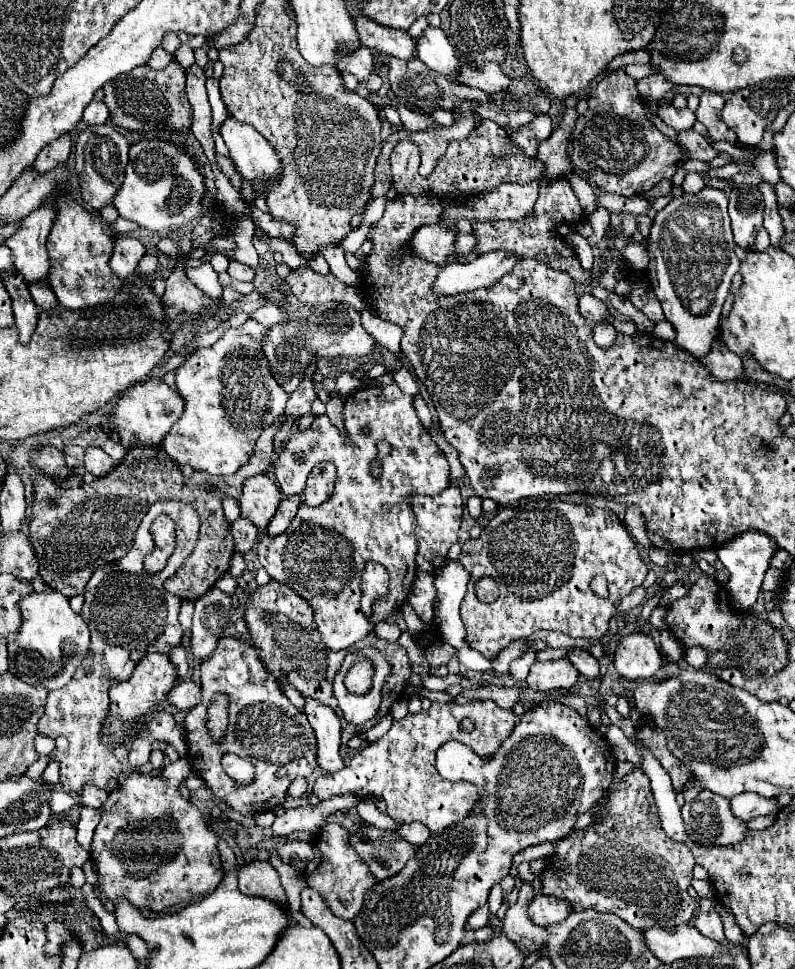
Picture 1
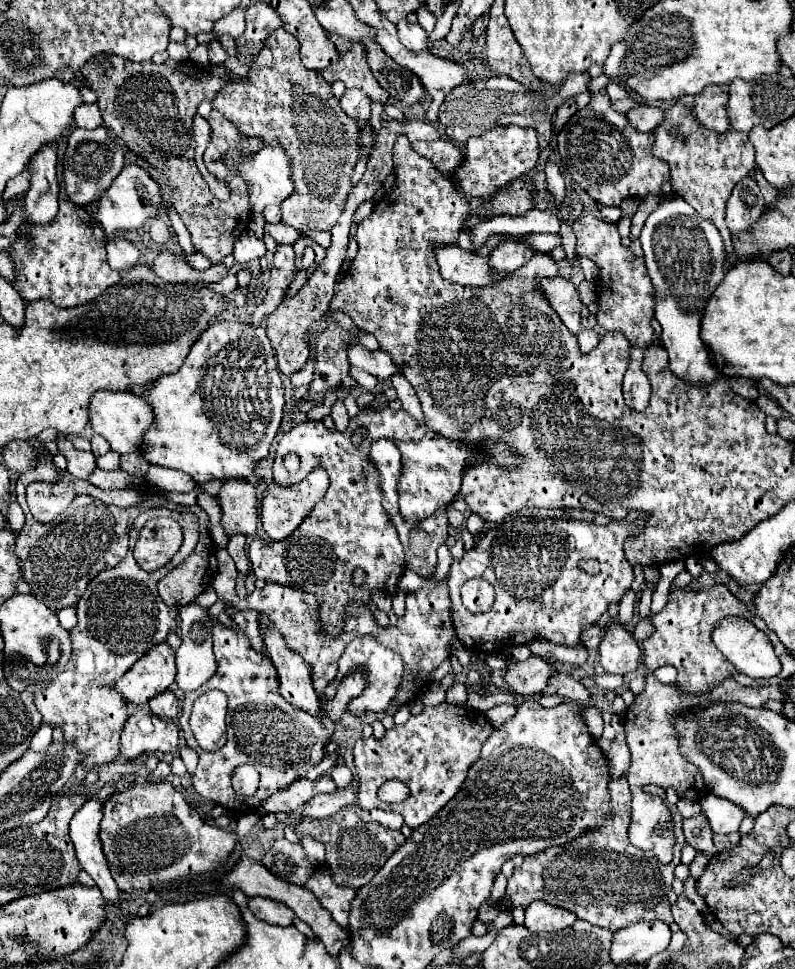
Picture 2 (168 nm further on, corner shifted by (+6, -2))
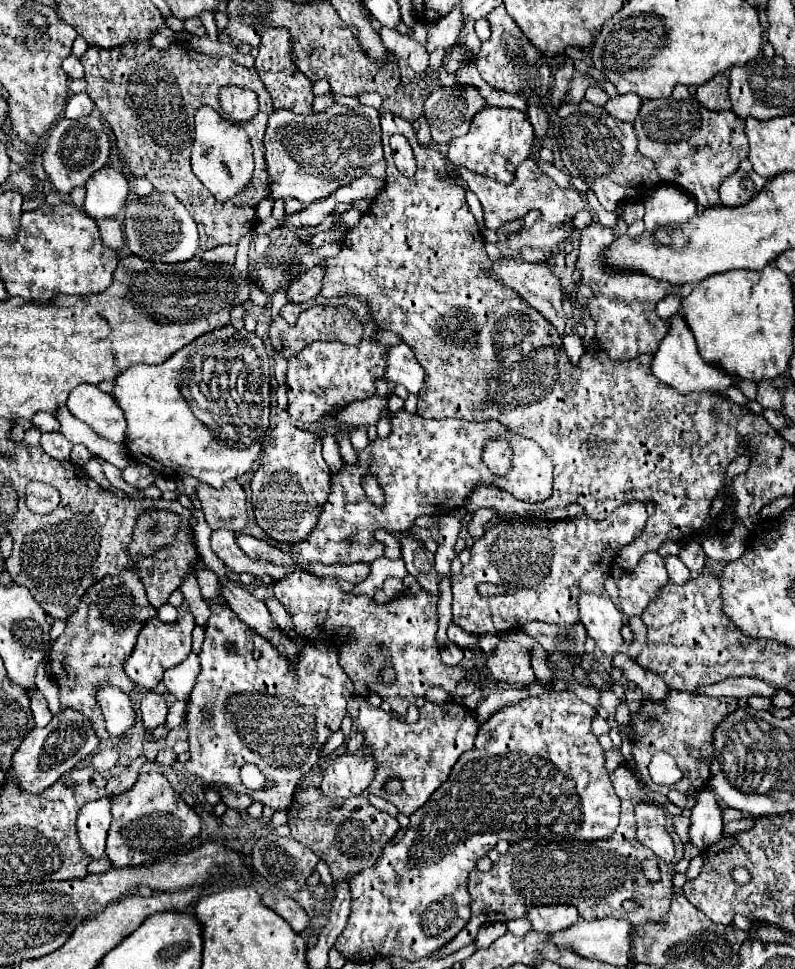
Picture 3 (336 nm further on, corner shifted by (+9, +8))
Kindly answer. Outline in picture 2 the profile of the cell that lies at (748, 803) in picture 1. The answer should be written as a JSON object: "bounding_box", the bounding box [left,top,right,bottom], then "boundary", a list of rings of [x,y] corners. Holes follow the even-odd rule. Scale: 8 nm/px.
{"bounding_box":[701,795,745,833],"boundary":[[[715,795],[703,797],[701,811],[705,813],[715,833],[733,833],[739,829],[741,821],[745,819],[745,811],[741,811],[741,807],[735,807],[735,803],[729,803],[727,799]]]}

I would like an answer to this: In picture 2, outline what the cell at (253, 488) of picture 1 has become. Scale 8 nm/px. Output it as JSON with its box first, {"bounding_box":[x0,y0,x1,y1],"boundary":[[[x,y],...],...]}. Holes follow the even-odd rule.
{"bounding_box":[219,481,259,535],"boundary":[[[227,481],[219,491],[219,505],[223,509],[223,527],[229,535],[255,535],[259,521],[257,489],[251,481]]]}

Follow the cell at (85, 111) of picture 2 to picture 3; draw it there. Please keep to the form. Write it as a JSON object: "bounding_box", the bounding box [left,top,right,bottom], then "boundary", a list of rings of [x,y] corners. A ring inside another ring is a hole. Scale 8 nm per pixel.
{"bounding_box":[64,93,94,119],"boundary":[[[78,93],[78,95],[72,95],[66,103],[66,109],[64,109],[64,117],[66,119],[78,119],[78,117],[86,117],[90,115],[94,109],[94,103],[92,99],[86,95],[86,93]]]}

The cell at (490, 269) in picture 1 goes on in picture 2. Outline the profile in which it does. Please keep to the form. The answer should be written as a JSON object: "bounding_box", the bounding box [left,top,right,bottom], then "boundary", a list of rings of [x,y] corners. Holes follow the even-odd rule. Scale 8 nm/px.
{"bounding_box":[487,239,533,273],"boundary":[[[507,239],[489,253],[487,263],[489,269],[495,273],[513,273],[523,267],[531,259],[531,255],[533,251],[529,251],[529,247],[525,247],[521,241]]]}

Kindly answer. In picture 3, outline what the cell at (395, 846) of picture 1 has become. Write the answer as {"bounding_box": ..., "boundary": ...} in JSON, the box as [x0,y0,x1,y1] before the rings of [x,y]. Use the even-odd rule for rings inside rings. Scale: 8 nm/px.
{"bounding_box":[288,787,400,883],"boundary":[[[304,787],[294,795],[294,801],[288,807],[288,825],[292,837],[310,847],[328,865],[334,883],[374,865],[384,845],[400,829],[394,817],[372,807],[364,795],[350,799],[330,799],[322,795],[318,787]]]}

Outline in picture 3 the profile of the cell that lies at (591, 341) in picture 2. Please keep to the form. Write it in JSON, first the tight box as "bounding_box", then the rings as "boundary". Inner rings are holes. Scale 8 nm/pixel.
{"bounding_box":[562,333,584,363],"boundary":[[[570,333],[570,335],[566,335],[562,341],[564,341],[564,353],[568,355],[570,363],[578,363],[580,357],[582,357],[582,353],[584,353],[582,339],[578,337],[578,333]]]}

